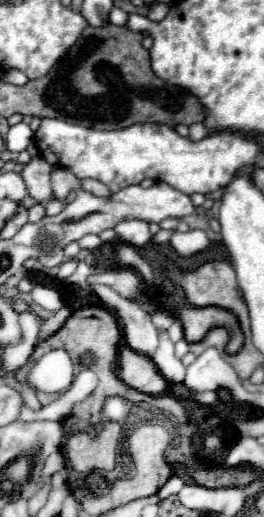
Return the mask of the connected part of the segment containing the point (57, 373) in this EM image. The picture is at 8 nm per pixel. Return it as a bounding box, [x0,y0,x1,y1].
[27,349,73,393]

